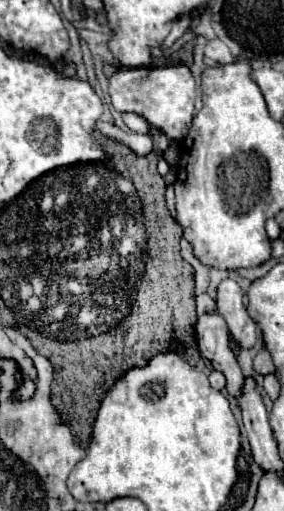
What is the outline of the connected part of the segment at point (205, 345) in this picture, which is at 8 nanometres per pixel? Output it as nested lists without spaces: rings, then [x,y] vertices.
[[[218,311],[202,313],[198,317],[196,343],[198,343],[202,357],[206,357],[216,371],[224,373],[226,391],[238,399],[238,395],[242,393],[244,373],[242,373],[242,369],[228,345],[230,341],[228,341],[226,321]]]

